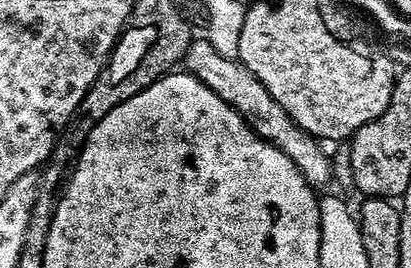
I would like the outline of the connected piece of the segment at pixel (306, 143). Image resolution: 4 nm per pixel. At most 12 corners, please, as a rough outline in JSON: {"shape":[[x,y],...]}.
{"shape":[[204,37],[188,45],[187,75],[224,101],[321,189],[323,144],[300,129],[239,58]]}

